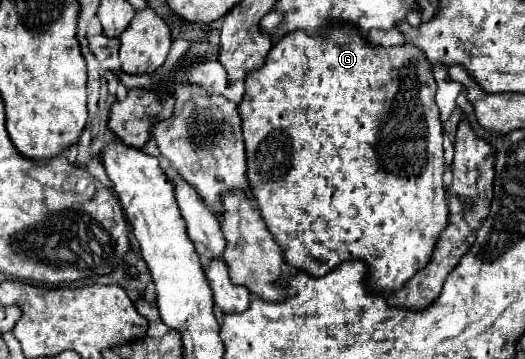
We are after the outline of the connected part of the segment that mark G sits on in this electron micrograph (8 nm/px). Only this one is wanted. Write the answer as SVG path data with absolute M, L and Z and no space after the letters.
M335 24L335 28L327 30L327 38L319 42L317 36L307 36L305 32L293 32L283 36L267 54L263 68L247 74L245 78L245 96L239 104L239 114L243 120L243 138L245 138L245 154L247 154L247 180L249 190L259 202L261 216L267 224L267 228L273 232L275 242L279 242L279 248L283 250L283 260L289 268L297 268L305 274L323 276L341 262L347 260L361 260L367 264L369 282L367 286L377 292L385 294L391 290L397 290L399 286L405 286L407 280L423 270L423 266L431 260L431 254L435 250L435 242L439 240L441 232L447 226L449 210L445 200L445 162L443 162L443 126L439 122L439 110L435 104L435 78L431 72L431 64L427 62L425 54L411 46L395 46L387 48L375 48L369 42L363 40L359 30L349 24Z

